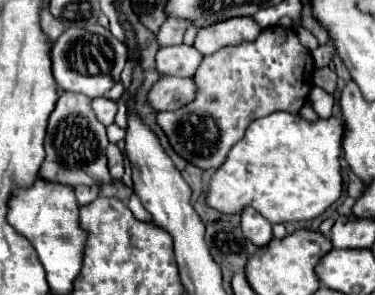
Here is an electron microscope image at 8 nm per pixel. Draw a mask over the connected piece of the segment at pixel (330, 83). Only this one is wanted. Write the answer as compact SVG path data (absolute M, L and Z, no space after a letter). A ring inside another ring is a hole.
M331 67L317 69L315 71L315 85L319 85L327 93L333 93L337 87L337 73Z

